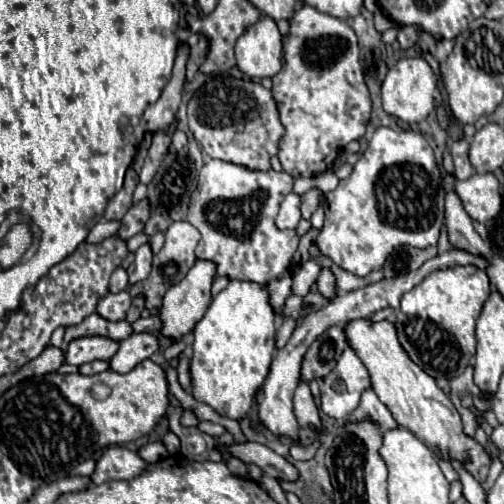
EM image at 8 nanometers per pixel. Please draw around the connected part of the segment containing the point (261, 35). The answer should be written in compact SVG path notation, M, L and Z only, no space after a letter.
M263 16L245 30L235 44L239 70L251 80L273 78L281 70L281 34L277 24Z

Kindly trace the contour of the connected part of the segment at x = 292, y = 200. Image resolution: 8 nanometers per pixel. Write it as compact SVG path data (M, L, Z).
M289 194L283 202L281 202L281 208L279 208L279 214L277 214L277 226L281 230L285 228L297 228L301 220L301 210L299 210L299 196L297 194Z

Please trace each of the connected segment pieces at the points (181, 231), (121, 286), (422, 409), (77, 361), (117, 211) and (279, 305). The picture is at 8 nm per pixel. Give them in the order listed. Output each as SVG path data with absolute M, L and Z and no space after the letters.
M175 222L169 226L169 230L165 232L165 244L161 248L161 252L153 258L153 270L147 278L147 282L143 282L143 296L145 296L145 306L151 310L151 308L159 308L161 306L161 300L163 300L163 294L175 286L177 282L181 282L187 272L191 270L191 266L195 264L195 246L199 244L201 236L199 236L199 230L195 226L191 226L189 222Z
M117 268L111 276L111 282L109 282L109 292L121 292L121 290L127 290L127 272L125 268Z
M353 320L345 326L347 338L351 348L357 352L357 356L363 360L371 374L371 386L377 392L379 400L391 410L395 422L401 428L407 428L413 432L435 456L451 462L457 460L461 466L481 484L485 482L491 466L491 454L471 436L463 432L463 422L459 412L455 410L453 402L447 394L435 384L435 380L423 372L417 364L411 362L411 358L403 352L395 326L387 320L383 322L371 322L367 320Z
M103 336L77 338L77 340L69 342L69 346L65 350L65 362L81 366L81 364L93 362L93 360L111 360L113 354L117 352L117 348L119 348L119 344L111 338L103 338Z
M121 188L121 190L109 200L109 204L107 204L107 208L105 208L105 220L121 220L129 208L131 208L131 194Z
M287 270L281 278L267 282L265 290L269 292L269 304L271 304L271 308L275 310L277 316L281 316L285 300L293 294L293 272Z

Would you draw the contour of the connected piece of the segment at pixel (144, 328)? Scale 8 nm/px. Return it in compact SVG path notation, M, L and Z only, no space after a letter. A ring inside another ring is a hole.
M149 316L149 318L139 318L133 324L133 332L149 332L149 334L159 334L161 328L161 320L157 316Z

